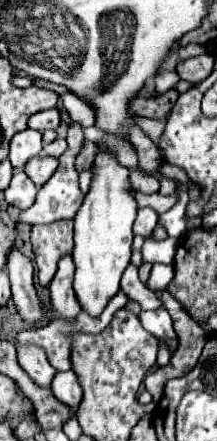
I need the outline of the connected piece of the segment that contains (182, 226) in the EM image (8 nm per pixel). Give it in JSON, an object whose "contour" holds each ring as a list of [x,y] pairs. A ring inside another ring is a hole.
{"contour":[[[181,182],[177,185],[178,203],[168,212],[159,216],[159,223],[166,229],[168,236],[180,238],[186,232],[185,211],[189,202],[188,186]]]}

